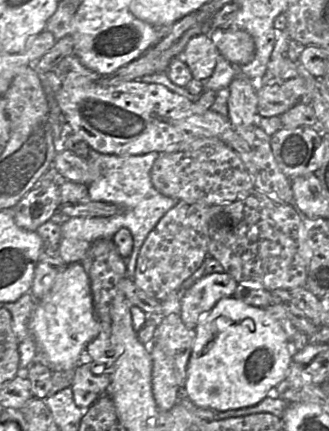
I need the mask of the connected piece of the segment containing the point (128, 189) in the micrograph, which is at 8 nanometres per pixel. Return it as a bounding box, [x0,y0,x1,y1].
[87,147,179,281]

